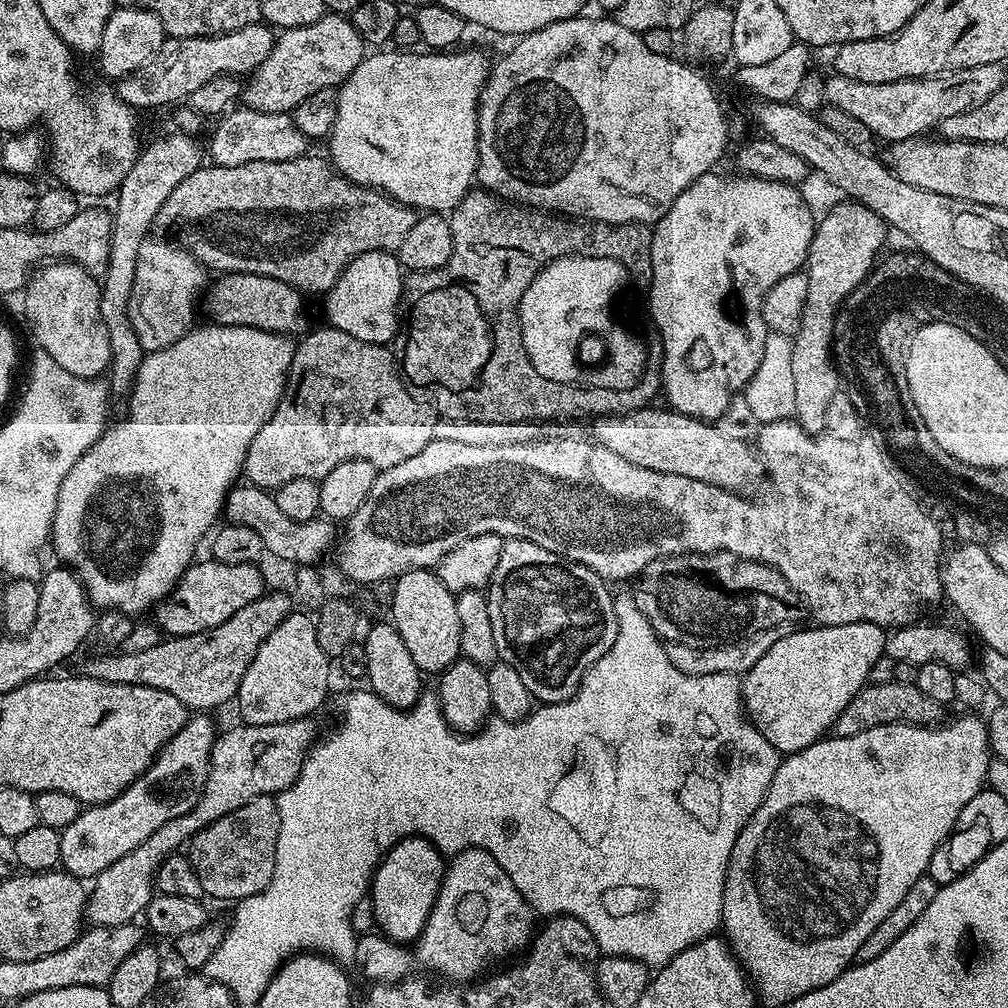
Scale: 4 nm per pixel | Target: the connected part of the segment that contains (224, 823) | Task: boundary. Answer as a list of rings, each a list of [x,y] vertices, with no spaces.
[[[255,796],[246,806],[210,822],[190,841],[190,859],[202,882],[204,896],[239,902],[266,890],[274,878],[276,847],[280,833],[280,815],[275,799]]]

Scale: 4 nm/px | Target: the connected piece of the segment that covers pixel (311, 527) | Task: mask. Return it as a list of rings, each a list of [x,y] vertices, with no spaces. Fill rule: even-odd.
[[[255,486],[233,487],[224,502],[223,515],[229,524],[250,526],[262,538],[265,553],[277,556],[280,560],[289,560],[292,566],[315,565],[319,556],[333,551],[338,540],[338,528],[327,518],[317,518],[310,522],[294,522],[278,510],[278,502],[271,491]],[[228,516],[228,517],[227,517]]]

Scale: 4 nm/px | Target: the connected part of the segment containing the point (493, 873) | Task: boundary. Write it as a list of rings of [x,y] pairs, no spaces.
[[[468,848],[464,852],[457,852],[447,861],[442,886],[430,910],[430,918],[422,934],[414,942],[416,960],[422,967],[429,968],[424,970],[437,977],[447,978],[452,982],[475,981],[481,974],[487,973],[487,968],[498,963],[507,952],[520,954],[531,945],[534,939],[532,919],[532,907],[524,901],[522,894],[518,894],[518,886],[510,882],[506,870],[502,870],[502,866],[498,866],[498,862],[494,862],[494,858],[486,854],[486,850]]]

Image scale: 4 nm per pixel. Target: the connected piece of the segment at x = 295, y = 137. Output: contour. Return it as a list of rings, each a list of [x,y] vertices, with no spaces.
[[[236,107],[225,111],[215,121],[217,124],[212,132],[212,141],[206,144],[206,152],[212,155],[213,165],[225,168],[242,166],[246,162],[282,162],[298,158],[309,151],[308,137],[302,134],[302,130],[298,130],[289,113]]]

